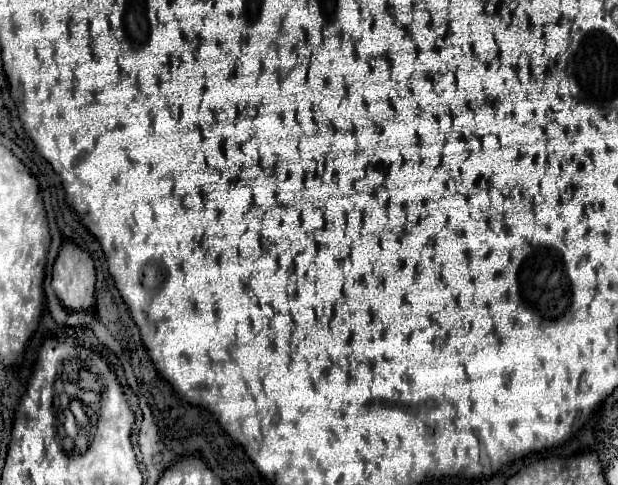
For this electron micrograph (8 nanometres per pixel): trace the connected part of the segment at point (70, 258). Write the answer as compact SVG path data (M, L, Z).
M63 241L53 265L51 287L67 309L91 309L95 301L93 257L77 243Z

